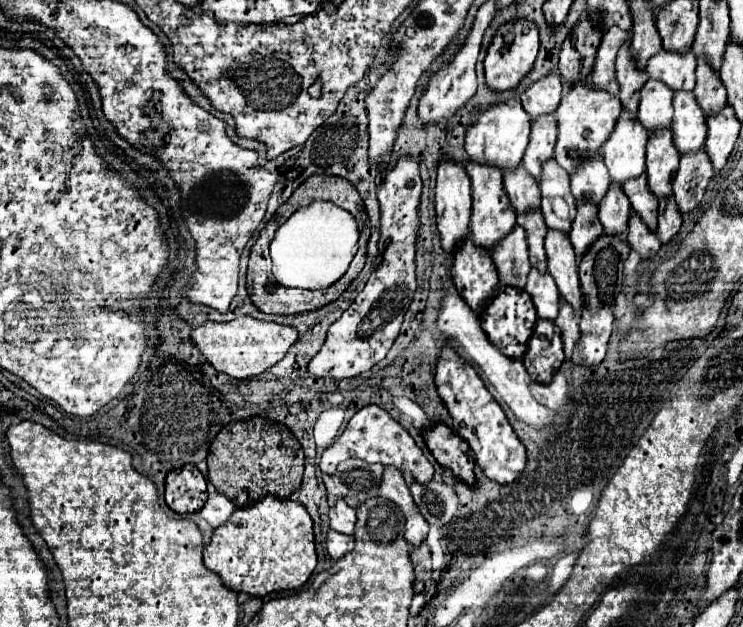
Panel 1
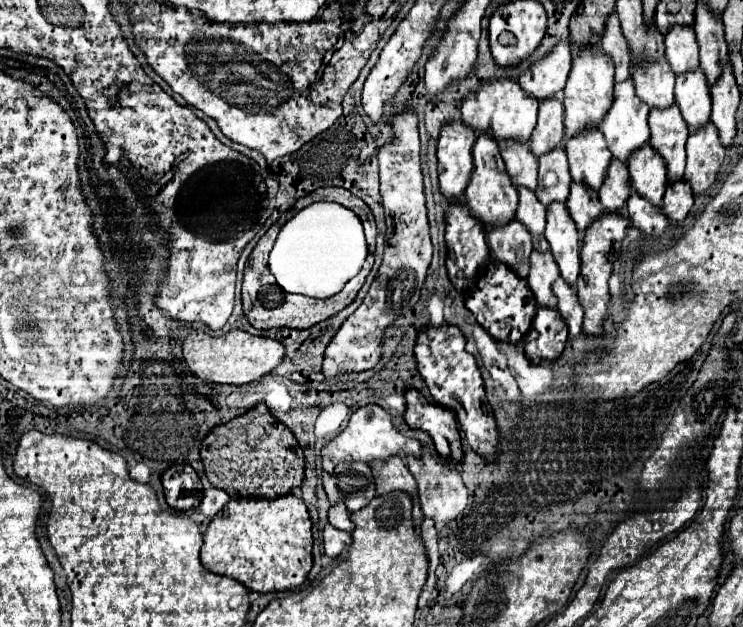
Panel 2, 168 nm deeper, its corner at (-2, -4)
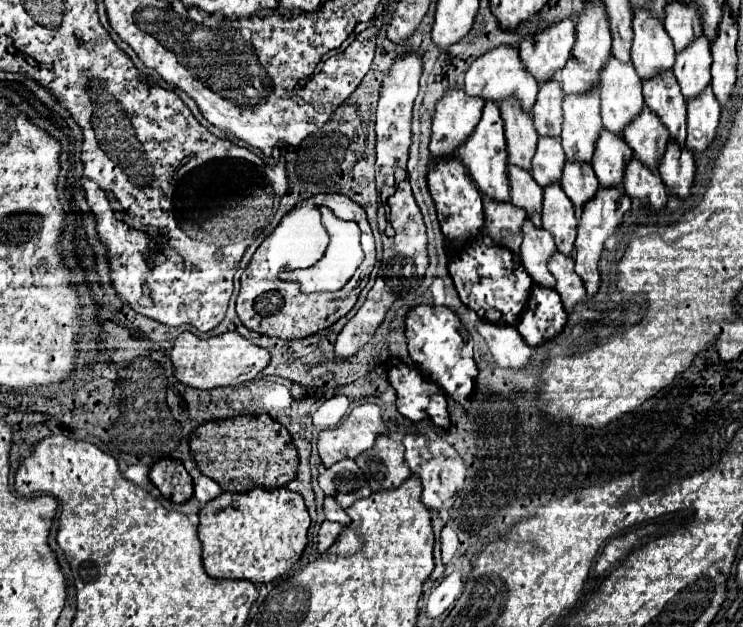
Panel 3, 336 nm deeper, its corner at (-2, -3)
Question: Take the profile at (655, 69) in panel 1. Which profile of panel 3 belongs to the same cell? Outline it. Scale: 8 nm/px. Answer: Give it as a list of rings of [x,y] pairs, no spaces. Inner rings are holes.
[[[680,2],[666,4],[664,28],[666,28],[668,36],[672,38],[676,52],[684,50],[684,46],[688,46],[692,40],[700,38],[700,34],[702,34],[700,14],[696,12],[694,2],[690,2],[690,4],[680,4]]]

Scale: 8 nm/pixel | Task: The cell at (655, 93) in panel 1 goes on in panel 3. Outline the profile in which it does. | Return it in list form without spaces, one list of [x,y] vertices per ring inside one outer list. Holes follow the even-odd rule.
[[[636,10],[632,26],[632,64],[636,74],[642,80],[648,80],[672,70],[676,52],[664,26],[652,14],[648,14],[648,10]]]

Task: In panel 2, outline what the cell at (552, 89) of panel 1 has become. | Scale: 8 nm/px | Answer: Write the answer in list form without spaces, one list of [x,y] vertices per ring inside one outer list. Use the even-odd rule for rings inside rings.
[[[560,41],[550,53],[530,65],[524,73],[520,73],[520,87],[536,95],[536,99],[544,99],[546,95],[558,95],[564,89],[572,63],[572,45],[570,41]]]

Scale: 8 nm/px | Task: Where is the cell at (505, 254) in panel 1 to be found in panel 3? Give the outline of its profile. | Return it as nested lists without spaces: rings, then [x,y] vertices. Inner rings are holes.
[[[484,198],[484,232],[500,246],[520,254],[522,244],[522,226],[526,222],[526,212],[522,208],[502,202],[492,202]]]

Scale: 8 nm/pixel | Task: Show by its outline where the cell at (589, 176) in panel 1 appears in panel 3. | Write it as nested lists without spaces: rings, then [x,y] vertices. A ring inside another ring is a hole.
[[[596,90],[592,94],[572,94],[564,98],[564,124],[562,124],[562,148],[572,162],[592,162],[596,138],[602,132],[600,122],[600,98]]]

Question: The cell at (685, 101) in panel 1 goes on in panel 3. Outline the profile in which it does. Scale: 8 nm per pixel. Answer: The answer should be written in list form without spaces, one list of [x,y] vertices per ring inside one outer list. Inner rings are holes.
[[[700,36],[676,56],[672,72],[682,88],[684,100],[692,100],[710,86],[710,42]]]

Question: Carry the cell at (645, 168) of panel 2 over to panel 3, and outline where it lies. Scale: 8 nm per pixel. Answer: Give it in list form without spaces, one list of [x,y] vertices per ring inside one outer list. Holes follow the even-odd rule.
[[[646,106],[642,114],[638,114],[632,124],[624,130],[624,140],[632,148],[634,156],[652,172],[658,172],[658,166],[664,158],[664,150],[668,146],[670,134],[660,124],[656,114],[652,114]]]

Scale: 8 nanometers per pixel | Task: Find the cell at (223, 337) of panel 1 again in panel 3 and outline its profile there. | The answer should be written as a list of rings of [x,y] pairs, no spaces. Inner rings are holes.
[[[182,332],[174,340],[170,352],[174,364],[174,376],[192,388],[216,388],[216,386],[238,386],[248,380],[254,380],[270,362],[270,352],[252,344],[248,338],[238,332],[226,332],[214,338],[198,338],[192,332]]]

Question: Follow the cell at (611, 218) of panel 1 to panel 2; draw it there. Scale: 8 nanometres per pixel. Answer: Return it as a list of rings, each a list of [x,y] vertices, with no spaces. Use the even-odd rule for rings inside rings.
[[[612,157],[610,167],[606,171],[606,179],[598,191],[600,203],[604,205],[606,211],[618,211],[624,207],[630,193],[632,193],[632,187],[630,187],[628,167],[616,157]]]

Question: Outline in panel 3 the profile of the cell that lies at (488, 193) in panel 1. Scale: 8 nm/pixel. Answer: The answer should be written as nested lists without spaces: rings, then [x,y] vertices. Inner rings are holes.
[[[488,102],[482,110],[482,120],[478,122],[476,130],[468,136],[468,142],[464,142],[464,146],[460,146],[458,150],[458,158],[460,162],[466,166],[468,176],[472,178],[472,182],[478,186],[478,190],[492,198],[492,200],[500,200],[500,202],[508,202],[510,200],[510,184],[508,184],[508,160],[506,160],[506,140],[504,140],[504,126],[502,126],[502,118],[500,118],[500,110],[496,102]]]

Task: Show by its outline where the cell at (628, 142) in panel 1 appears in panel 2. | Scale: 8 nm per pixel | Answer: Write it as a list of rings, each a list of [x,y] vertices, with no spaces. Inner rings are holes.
[[[630,77],[626,81],[614,85],[614,101],[612,101],[612,107],[608,109],[608,113],[604,115],[602,123],[600,123],[600,131],[604,133],[606,143],[608,143],[608,149],[610,149],[610,153],[616,159],[620,159],[620,161],[626,163],[628,155],[632,151],[636,151],[642,143],[646,143],[650,139],[650,131],[648,131],[648,111],[650,111],[650,107],[644,105],[644,101],[636,95],[634,81]]]

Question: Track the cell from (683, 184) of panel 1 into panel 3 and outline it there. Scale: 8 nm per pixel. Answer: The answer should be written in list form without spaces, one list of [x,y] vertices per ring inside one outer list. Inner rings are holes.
[[[712,88],[688,102],[688,138],[686,146],[692,152],[704,152],[714,140],[720,120],[720,104],[716,102]]]

